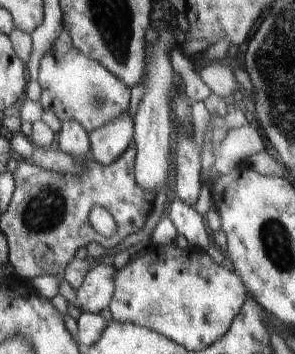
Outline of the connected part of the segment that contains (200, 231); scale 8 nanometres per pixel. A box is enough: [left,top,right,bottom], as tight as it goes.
[169,200,209,252]

